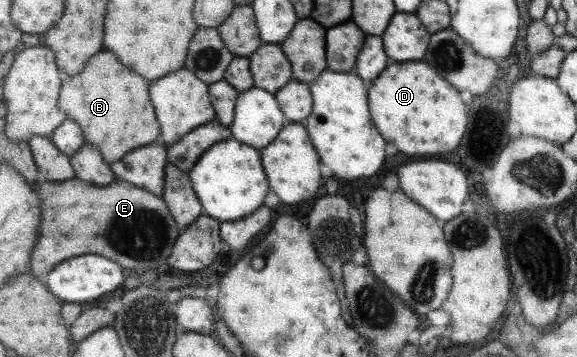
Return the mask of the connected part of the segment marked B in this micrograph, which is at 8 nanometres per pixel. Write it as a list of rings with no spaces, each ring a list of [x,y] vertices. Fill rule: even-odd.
[[[99,53],[89,61],[78,75],[62,82],[57,106],[80,125],[85,144],[98,148],[102,158],[112,164],[129,150],[157,141],[159,127],[149,103],[149,83],[143,77],[123,67],[113,53]]]

